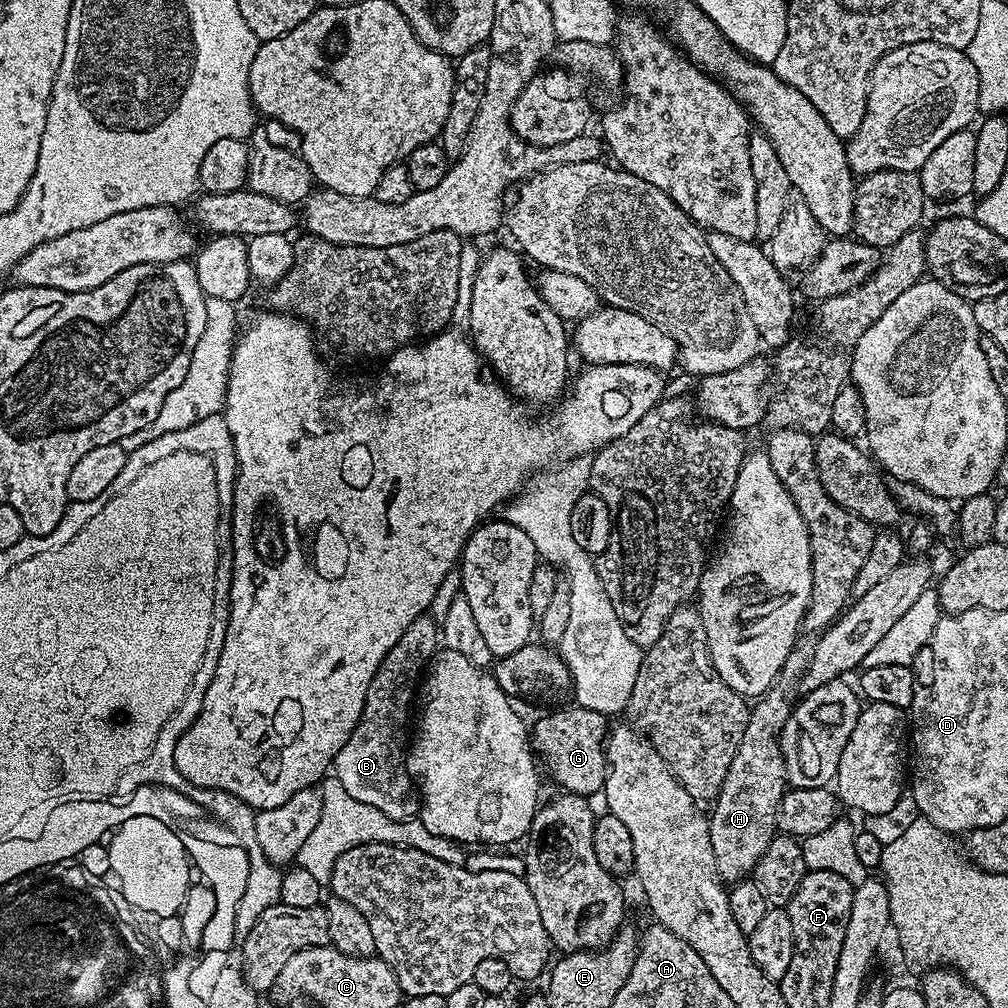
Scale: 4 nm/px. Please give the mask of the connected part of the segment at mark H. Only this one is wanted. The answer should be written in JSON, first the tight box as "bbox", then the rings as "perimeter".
{"bbox":[709,642,811,882],"perimeter":[[[798,642],[786,656],[774,684],[753,703],[746,731],[727,770],[726,782],[713,803],[714,810],[709,815],[710,840],[715,865],[726,882],[738,882],[747,877],[777,833],[777,811],[788,788],[779,734],[792,709],[791,702],[786,699],[808,669],[810,656],[811,647]]]}

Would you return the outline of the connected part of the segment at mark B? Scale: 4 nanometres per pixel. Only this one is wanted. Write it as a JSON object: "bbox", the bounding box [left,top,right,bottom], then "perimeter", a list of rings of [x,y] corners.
{"bbox":[334,615,438,822],"perimeter":[[[422,615],[406,626],[402,638],[398,638],[390,654],[382,658],[382,666],[378,666],[370,690],[366,690],[362,718],[358,718],[354,734],[346,738],[346,746],[338,750],[334,761],[337,785],[346,790],[350,798],[358,798],[358,802],[370,806],[385,820],[412,822],[420,810],[420,794],[406,763],[404,727],[412,708],[412,683],[421,679],[437,651],[438,624],[431,615]]]}

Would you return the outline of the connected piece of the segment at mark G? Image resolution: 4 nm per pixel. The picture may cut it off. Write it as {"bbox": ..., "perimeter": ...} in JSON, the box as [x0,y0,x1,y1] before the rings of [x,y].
{"bbox":[530,706,610,798],"perimeter":[[[579,706],[560,708],[557,712],[548,712],[530,728],[530,740],[537,757],[548,767],[548,772],[561,784],[565,793],[587,798],[594,797],[604,787],[608,773],[606,757],[606,737],[610,731],[609,717],[594,710]]]}

